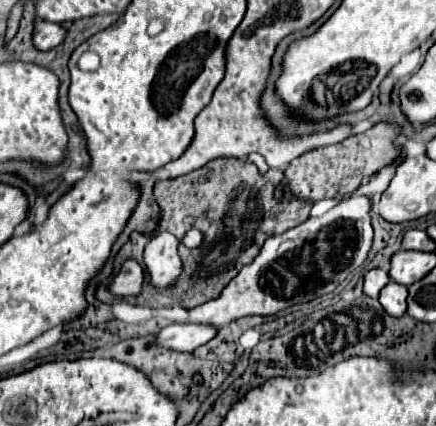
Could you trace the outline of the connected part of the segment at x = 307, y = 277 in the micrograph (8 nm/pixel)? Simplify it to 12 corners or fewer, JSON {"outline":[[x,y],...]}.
{"outline":[[369,199],[269,237],[187,323],[221,329],[335,291],[365,261]]}

